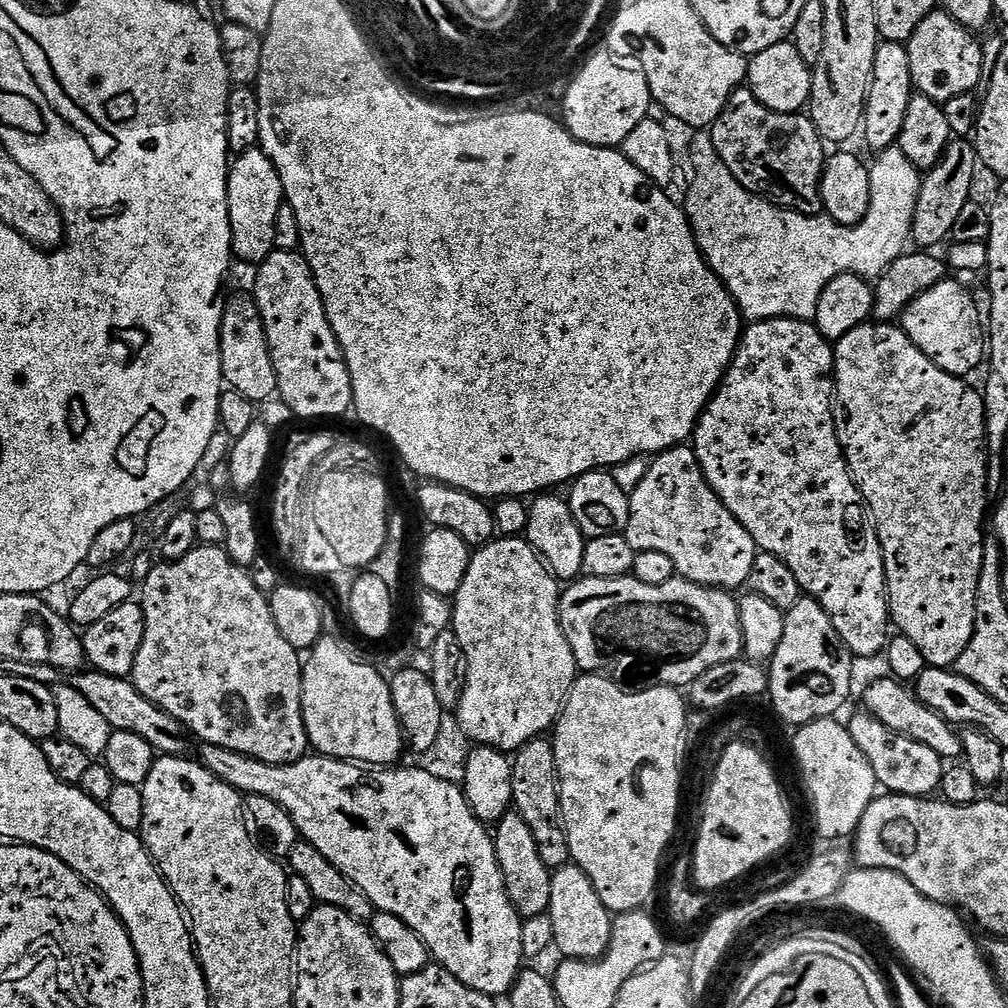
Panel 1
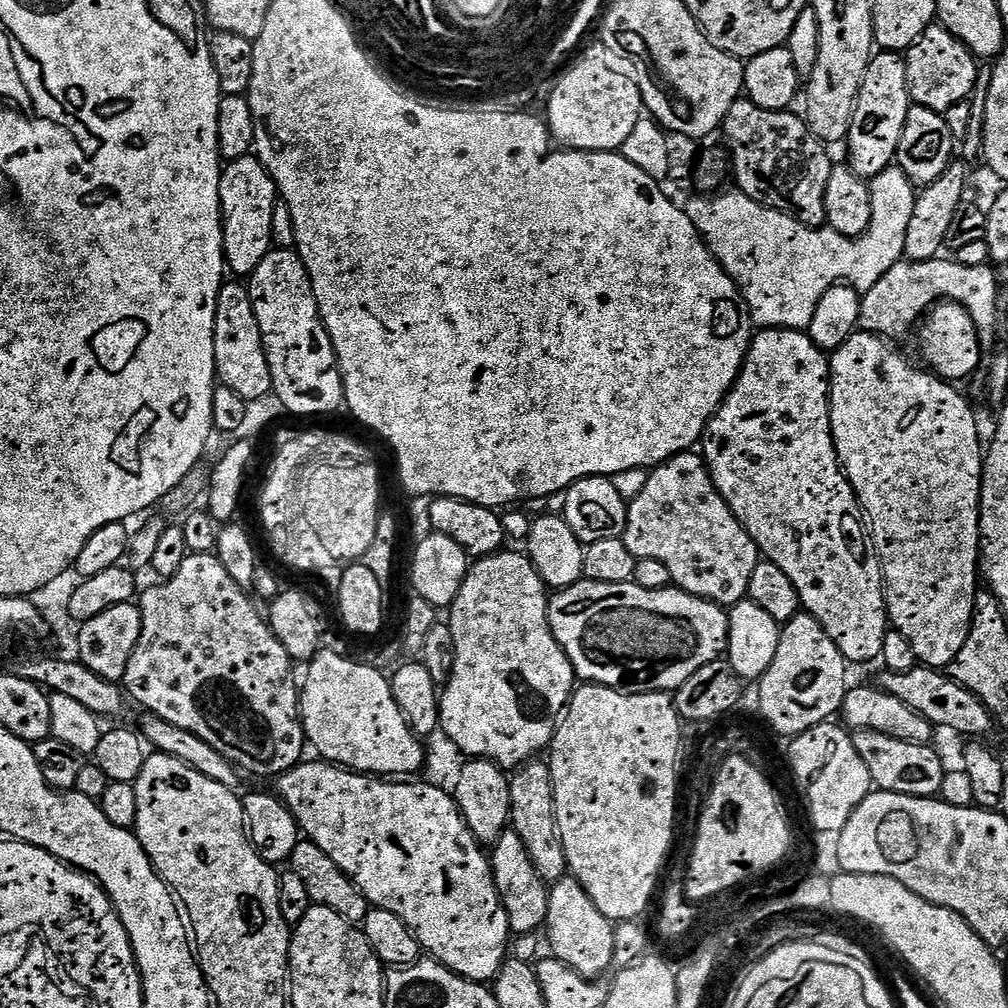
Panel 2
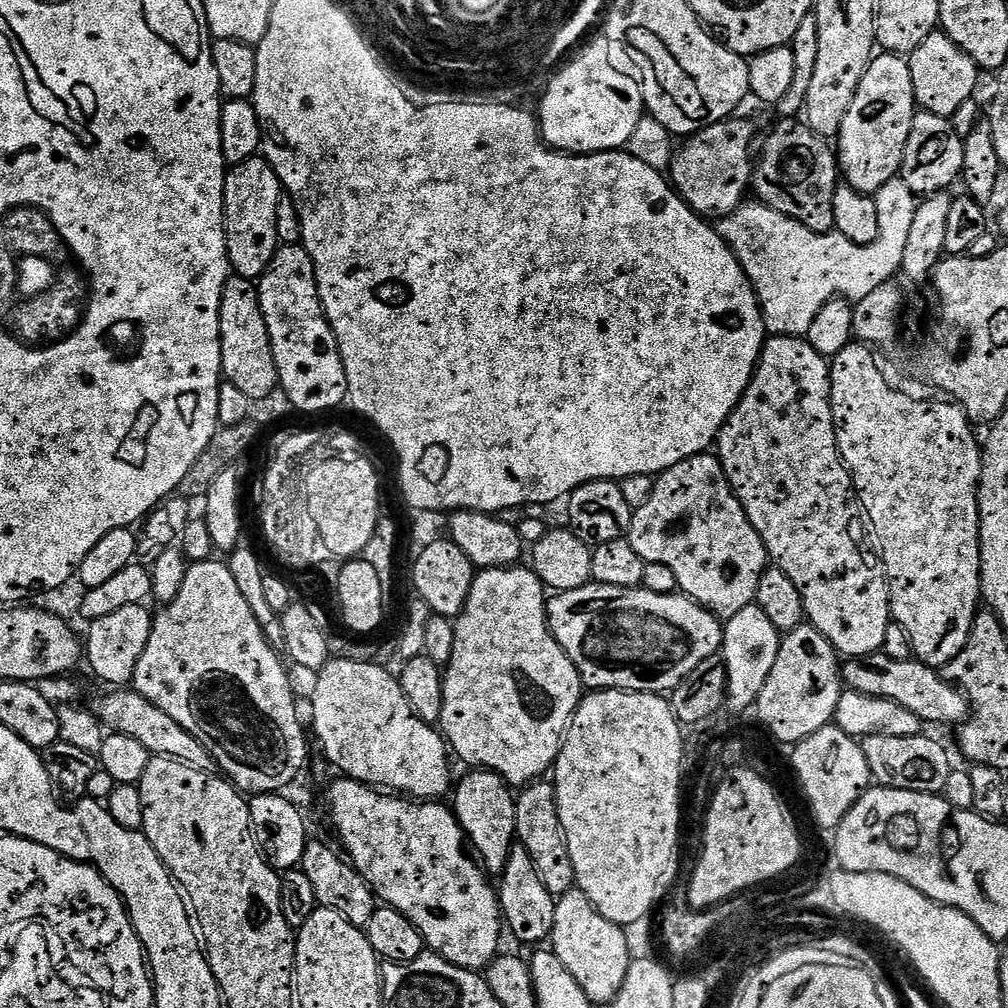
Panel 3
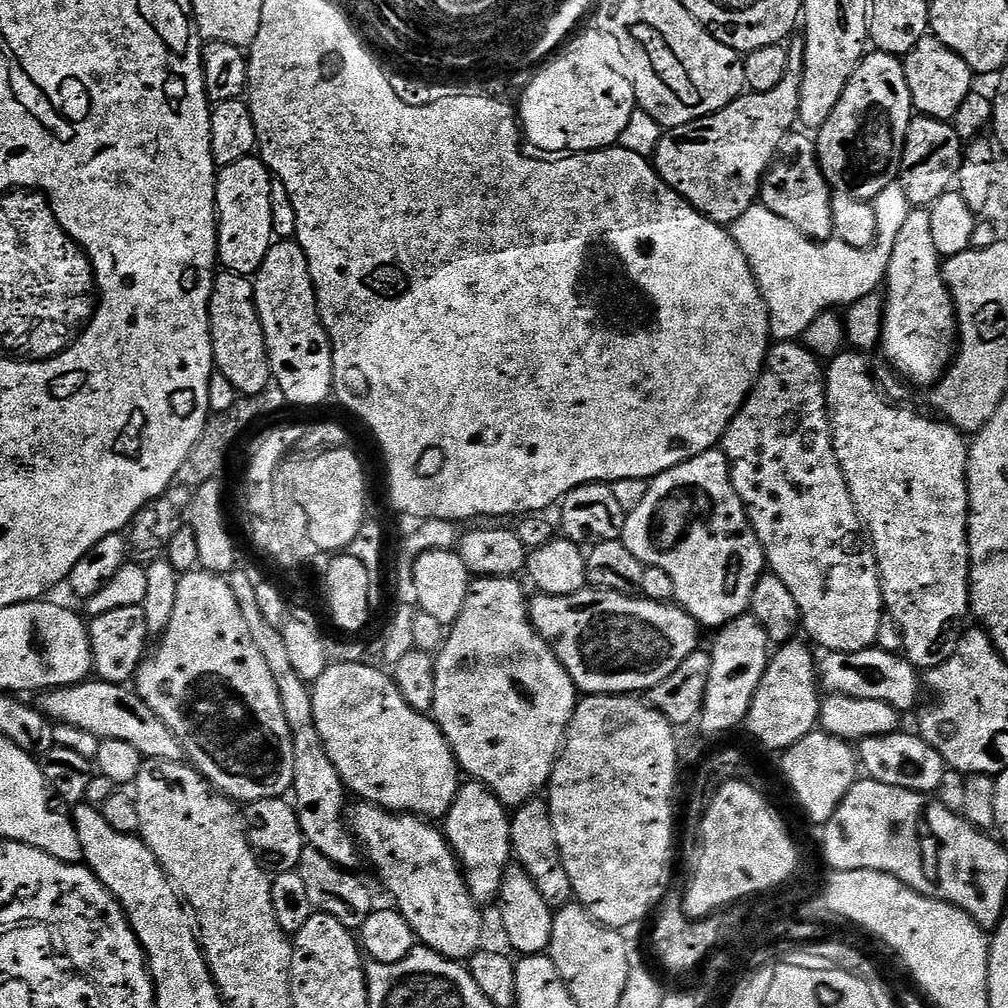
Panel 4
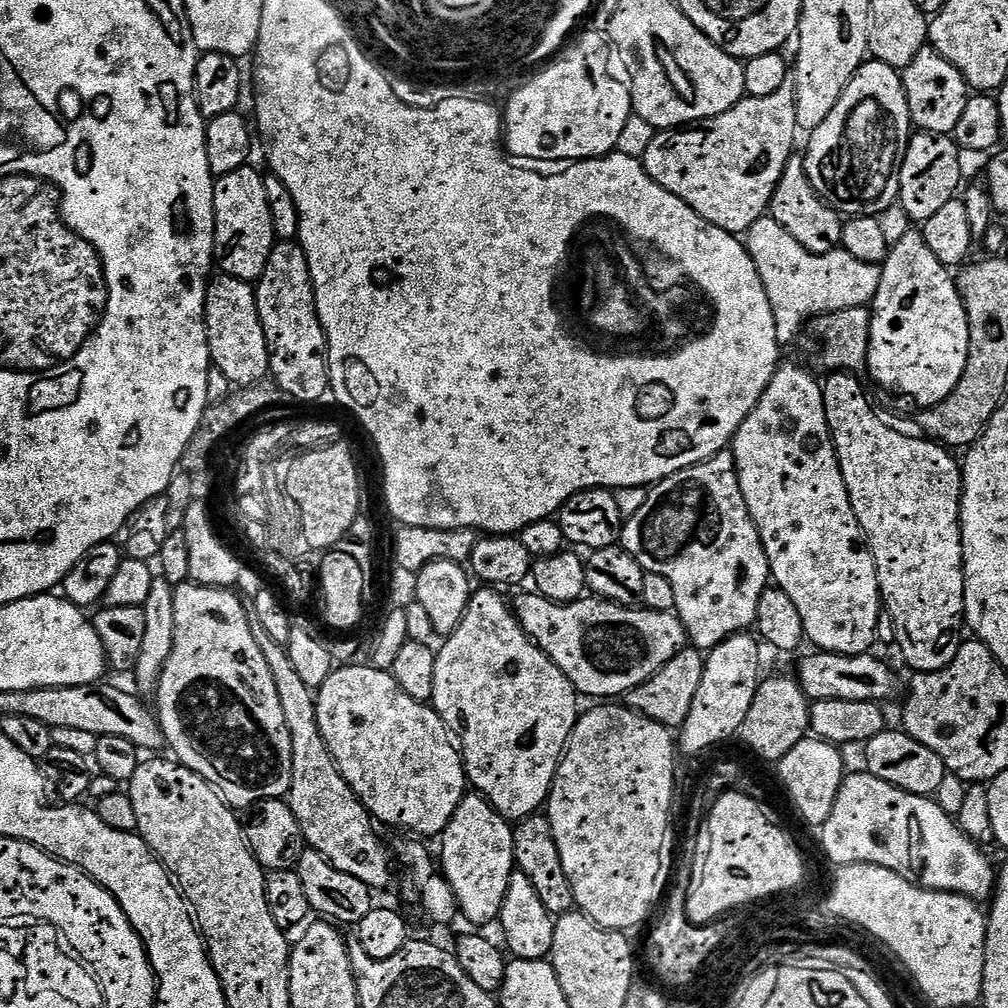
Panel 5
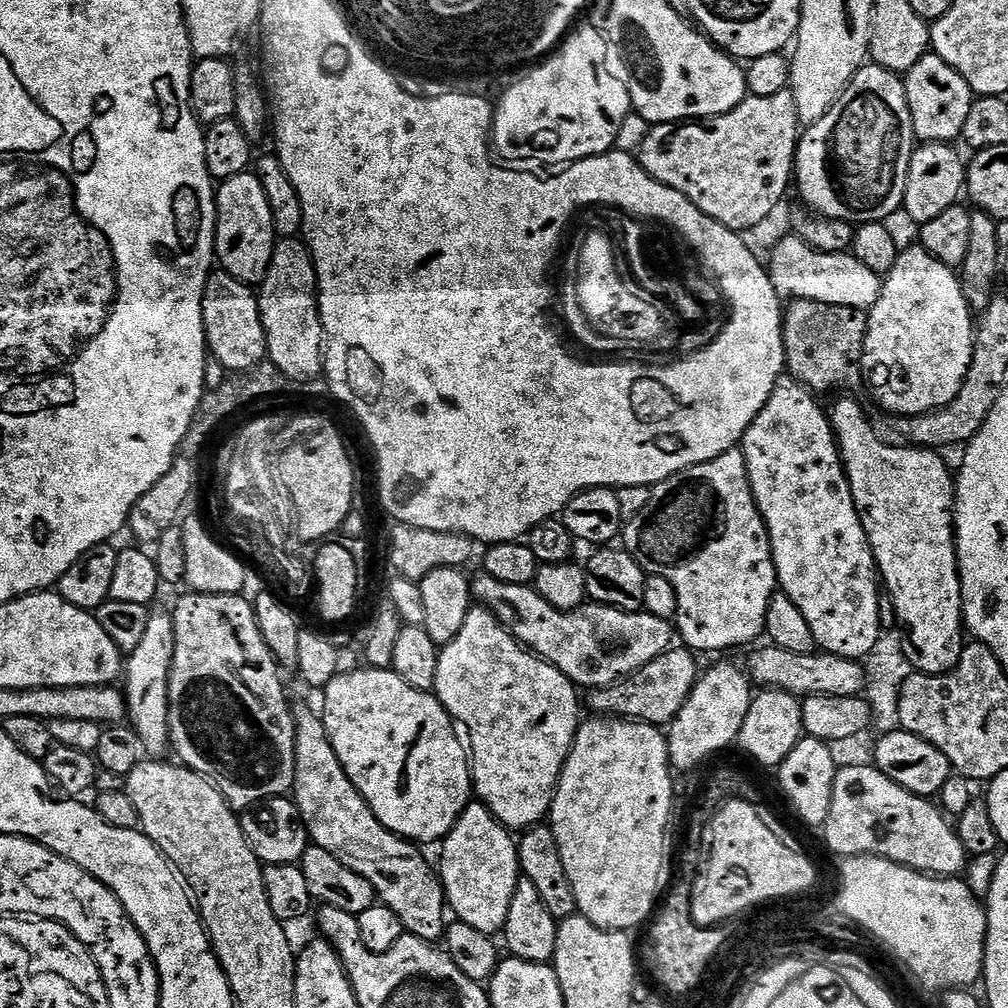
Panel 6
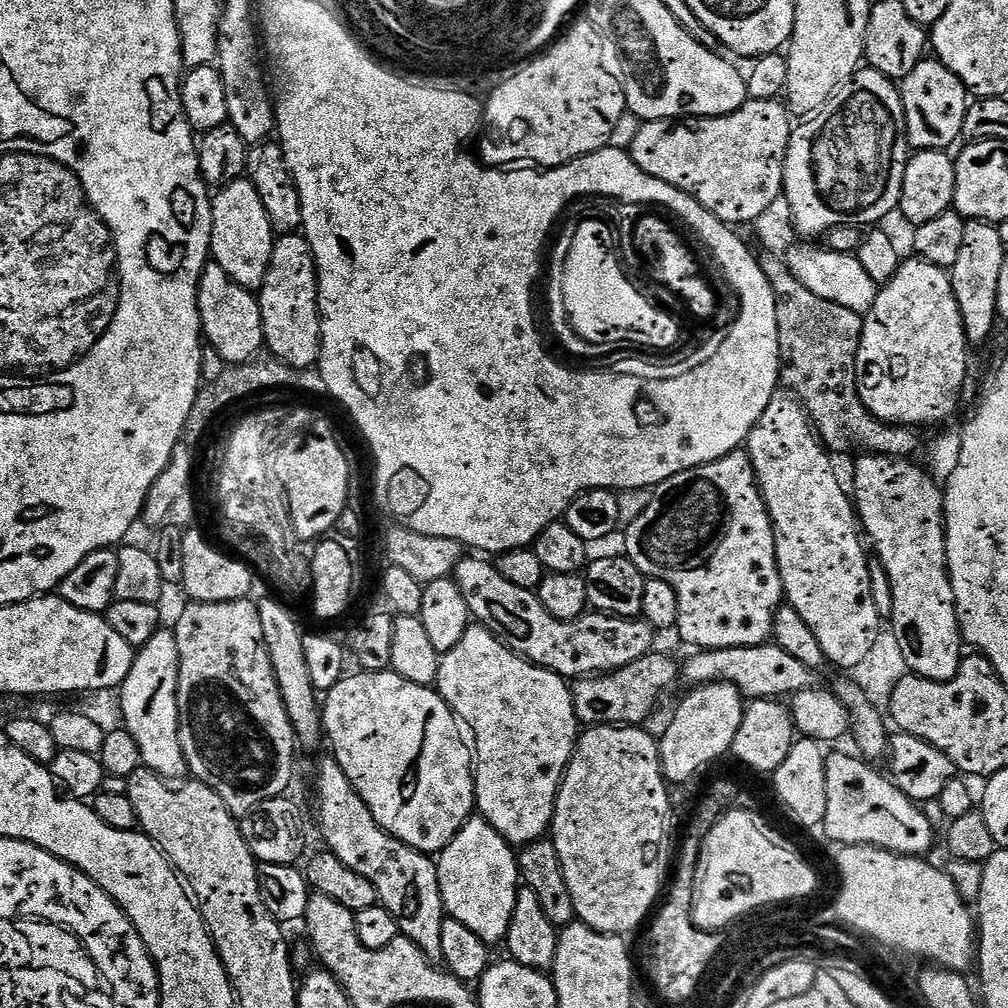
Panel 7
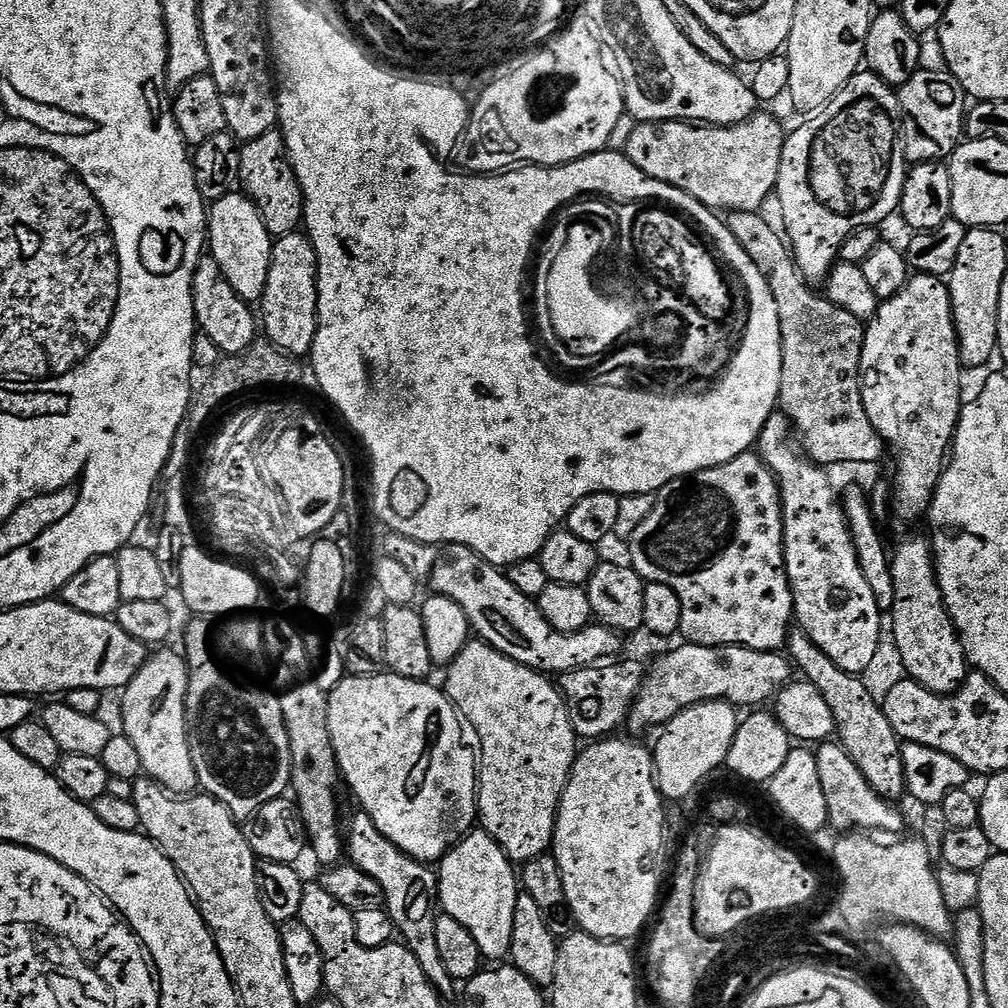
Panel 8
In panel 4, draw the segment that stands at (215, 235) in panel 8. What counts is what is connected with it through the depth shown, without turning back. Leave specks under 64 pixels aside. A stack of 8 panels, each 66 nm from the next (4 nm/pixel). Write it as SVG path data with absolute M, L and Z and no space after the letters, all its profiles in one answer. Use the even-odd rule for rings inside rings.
M253 154L234 162L234 166L219 169L216 178L216 254L219 263L227 271L237 272L240 276L255 277L262 266L266 254L274 243L272 231L272 185L274 177L259 155Z

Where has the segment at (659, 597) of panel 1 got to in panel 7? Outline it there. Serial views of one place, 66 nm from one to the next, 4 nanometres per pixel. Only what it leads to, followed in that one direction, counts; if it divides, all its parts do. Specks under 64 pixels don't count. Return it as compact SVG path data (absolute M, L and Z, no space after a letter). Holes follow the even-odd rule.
M476 554L465 555L454 571L456 585L462 590L462 598L466 598L471 619L493 632L510 651L523 656L531 664L549 668L565 678L579 678L630 666L630 662L638 662L638 658L653 651L655 644L652 643L657 633L647 620L626 620L622 616L606 616L595 610L576 620L559 620L542 606L536 592L506 582L506 578L498 574L495 563L488 561L487 564L484 560L487 559Z

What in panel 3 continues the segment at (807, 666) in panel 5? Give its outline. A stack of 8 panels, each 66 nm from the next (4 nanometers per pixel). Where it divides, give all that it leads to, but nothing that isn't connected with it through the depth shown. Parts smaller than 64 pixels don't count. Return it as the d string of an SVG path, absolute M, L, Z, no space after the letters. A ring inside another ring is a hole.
M883 654L875 656L853 656L842 664L842 680L851 691L867 696L886 698L906 706L925 725L963 723L970 714L967 696L955 684L945 680L937 669L921 664L919 660L895 660Z

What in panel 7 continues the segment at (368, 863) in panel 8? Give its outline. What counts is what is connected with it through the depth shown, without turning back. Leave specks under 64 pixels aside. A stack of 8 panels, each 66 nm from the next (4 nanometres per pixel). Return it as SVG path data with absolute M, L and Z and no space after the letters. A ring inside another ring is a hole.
M325 754L316 764L316 820L324 835L323 847L350 866L354 874L362 874L374 886L377 901L398 922L401 935L414 942L435 965L444 961L442 954L442 922L446 918L442 890L436 873L436 860L429 853L420 852L394 838L370 814L370 806L362 802L358 790L346 778L335 756Z

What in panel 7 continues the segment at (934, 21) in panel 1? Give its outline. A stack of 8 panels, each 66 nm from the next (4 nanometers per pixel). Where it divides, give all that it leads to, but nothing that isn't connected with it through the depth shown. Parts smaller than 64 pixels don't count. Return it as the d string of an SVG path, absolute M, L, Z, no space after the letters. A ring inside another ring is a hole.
M924 58L920 64L914 66L914 70L904 79L899 81L900 97L904 107L906 118L906 130L908 131L908 143L916 150L948 150L951 144L961 139L964 131L964 119L968 113L970 93L964 87L962 81L944 64L935 58Z

